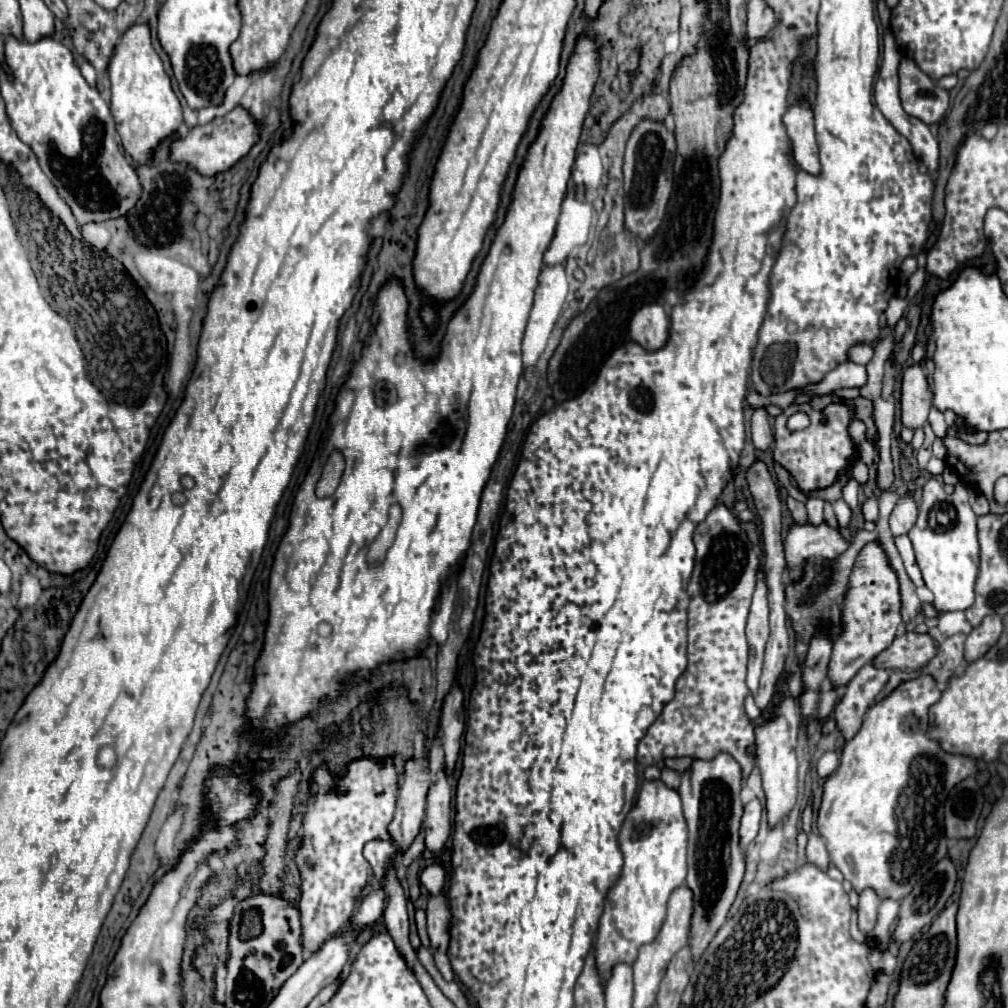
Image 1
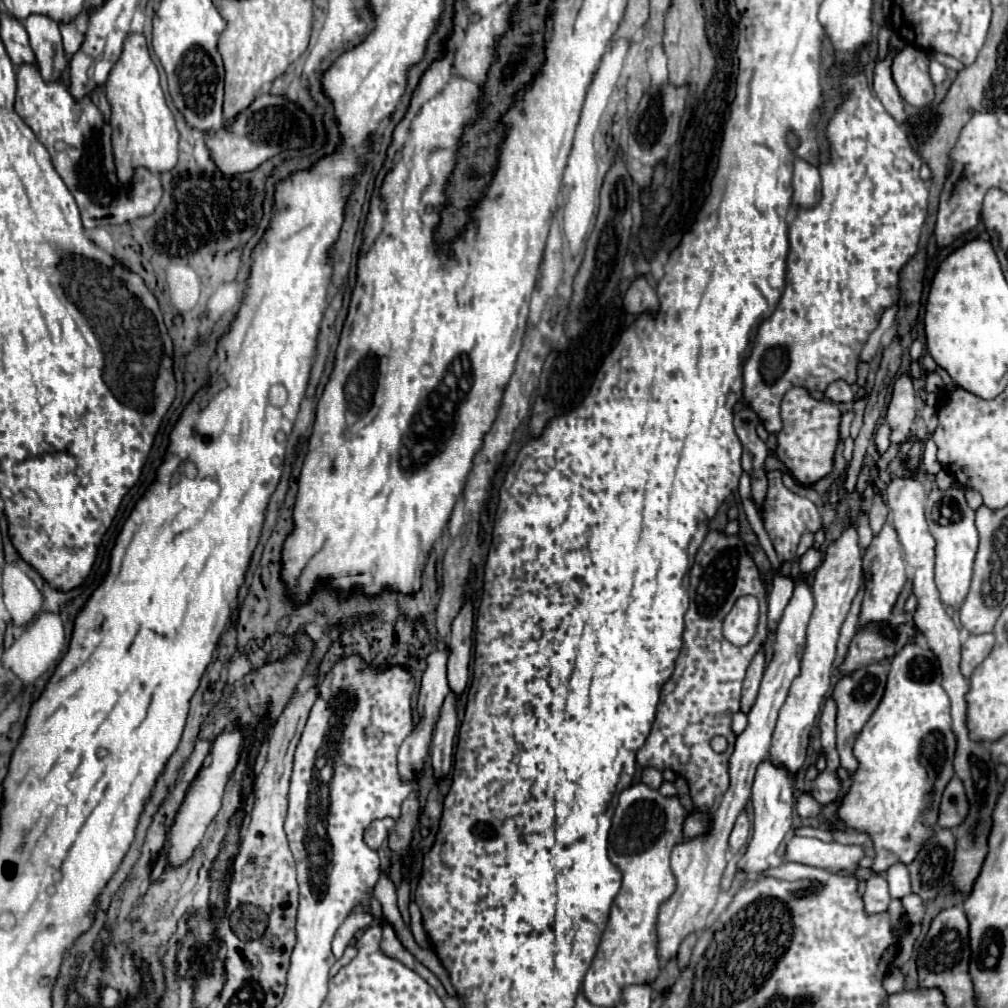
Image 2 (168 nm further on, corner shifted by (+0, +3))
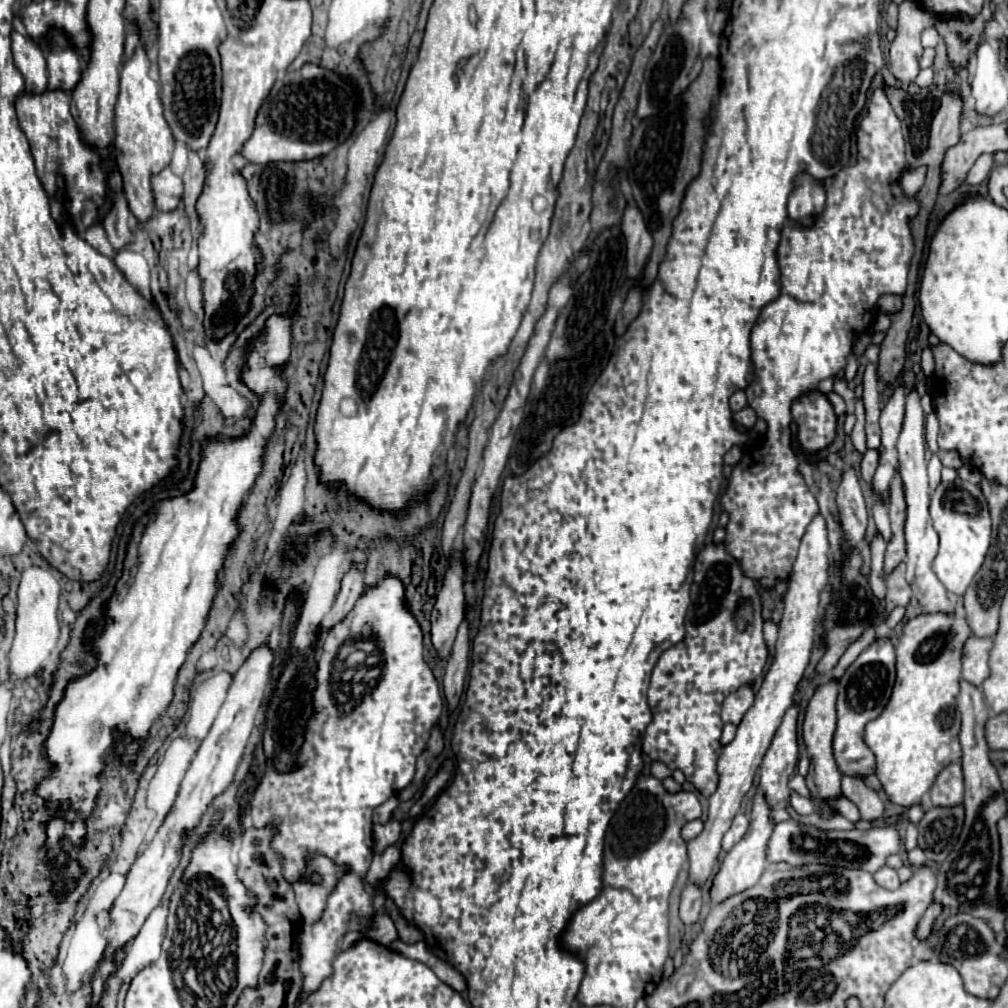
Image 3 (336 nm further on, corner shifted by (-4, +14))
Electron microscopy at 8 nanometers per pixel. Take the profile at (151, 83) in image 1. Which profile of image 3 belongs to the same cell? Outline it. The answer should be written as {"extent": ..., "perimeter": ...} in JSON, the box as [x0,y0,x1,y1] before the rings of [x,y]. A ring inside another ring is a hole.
{"extent":[115,46,175,220],"perimeter":[[[137,46],[133,56],[125,60],[119,74],[119,96],[115,104],[115,152],[117,166],[123,176],[123,190],[129,202],[129,210],[137,220],[147,220],[153,210],[153,192],[151,192],[151,174],[157,174],[171,162],[175,138],[163,116],[161,102],[161,84],[149,76],[151,60],[147,58],[145,46]]]}

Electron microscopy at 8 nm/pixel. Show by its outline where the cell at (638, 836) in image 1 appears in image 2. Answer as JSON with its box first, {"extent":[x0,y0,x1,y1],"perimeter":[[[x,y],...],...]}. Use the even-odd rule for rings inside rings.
{"extent":[583,783,687,1007],"perimeter":[[[643,783],[631,785],[619,795],[619,805],[613,815],[613,825],[609,831],[609,859],[621,871],[621,889],[611,905],[609,921],[601,943],[593,957],[593,963],[583,979],[583,995],[589,1003],[601,1007],[613,1007],[619,1003],[619,997],[629,985],[651,985],[661,971],[661,959],[657,951],[657,913],[661,903],[665,903],[675,891],[675,875],[671,873],[669,855],[671,849],[683,839],[683,821],[687,811],[681,807],[677,795],[663,797],[659,791],[649,789]]]}

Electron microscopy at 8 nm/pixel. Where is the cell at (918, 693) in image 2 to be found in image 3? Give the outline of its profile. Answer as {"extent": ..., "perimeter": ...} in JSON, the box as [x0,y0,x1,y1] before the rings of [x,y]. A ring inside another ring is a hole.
{"extent":[865,614,971,808],"perimeter":[[[921,614],[909,620],[903,628],[903,634],[897,644],[897,680],[893,694],[885,710],[865,726],[865,744],[875,754],[877,766],[875,776],[879,778],[883,792],[889,802],[909,808],[923,804],[923,796],[931,790],[937,774],[951,762],[959,762],[961,746],[957,740],[959,734],[959,712],[955,706],[955,694],[959,692],[961,678],[961,648],[963,642],[971,636],[965,618],[947,616],[947,614]]]}

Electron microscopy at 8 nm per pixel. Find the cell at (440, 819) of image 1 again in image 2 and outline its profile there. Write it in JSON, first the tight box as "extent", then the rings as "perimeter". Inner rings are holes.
{"extent":[431,691,457,779],"perimeter":[[[451,691],[441,705],[431,743],[431,759],[437,779],[443,779],[451,769],[455,731],[457,731],[457,695]]]}

